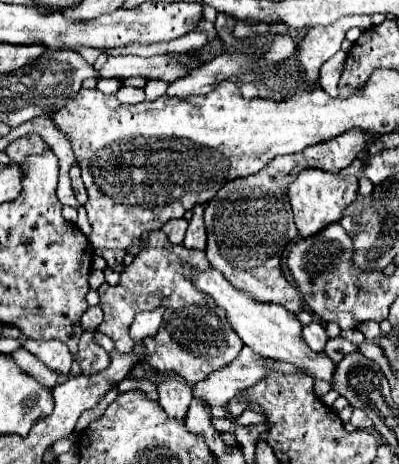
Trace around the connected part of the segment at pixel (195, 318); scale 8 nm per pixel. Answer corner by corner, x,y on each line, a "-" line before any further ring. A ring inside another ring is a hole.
153,230
147,238
147,246
121,274
121,282
117,286
103,284
99,288
99,306
105,312
105,318
97,330
111,336
119,352
131,352
133,340
127,334
127,326
133,322
133,316
141,310
165,306
167,312
163,314
157,336
145,340
145,360
157,372
173,370
189,384
195,384
205,380
205,376
213,374
215,370
225,368
225,364
231,364
239,356
243,342
229,326
225,310
213,304
211,296
199,292
191,284
191,274
181,268
183,262
189,262
197,270
209,268
203,250
189,250
181,244
175,246
161,230

